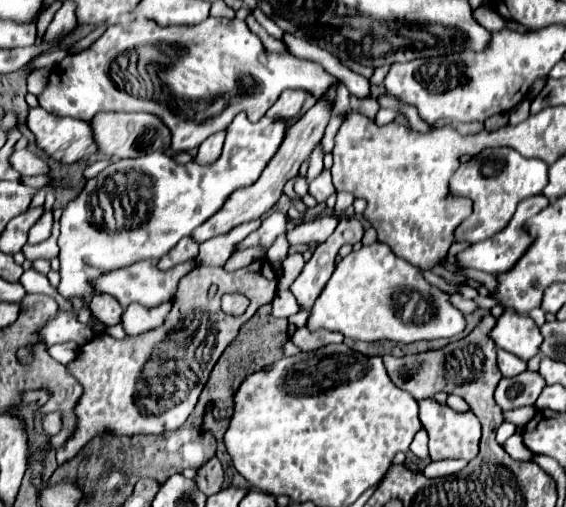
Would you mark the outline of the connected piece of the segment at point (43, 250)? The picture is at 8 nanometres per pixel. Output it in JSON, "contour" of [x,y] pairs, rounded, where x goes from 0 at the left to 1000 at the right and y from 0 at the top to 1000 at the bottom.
{"contour":[[[97,436],[94,440],[94,452],[90,452],[90,467],[80,471],[76,479],[65,479],[65,483],[44,483],[41,487],[41,499],[48,511],[62,515],[62,511],[97,511],[104,503],[104,487],[101,487],[101,467],[104,467],[104,440]]]}

